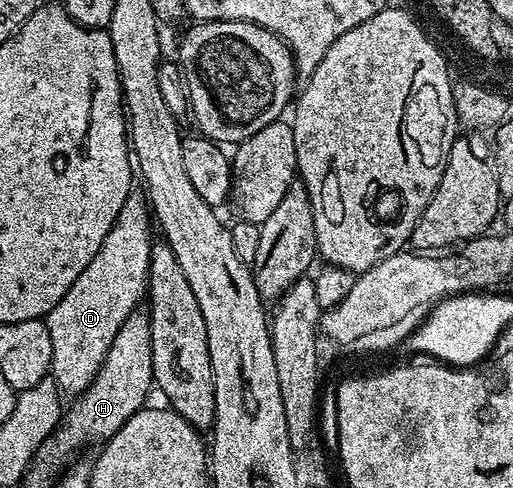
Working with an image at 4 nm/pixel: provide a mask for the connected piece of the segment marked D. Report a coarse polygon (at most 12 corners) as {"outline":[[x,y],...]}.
{"outline":[[126,196],[98,256],[46,315],[65,395],[94,380],[145,297],[147,197]]}

